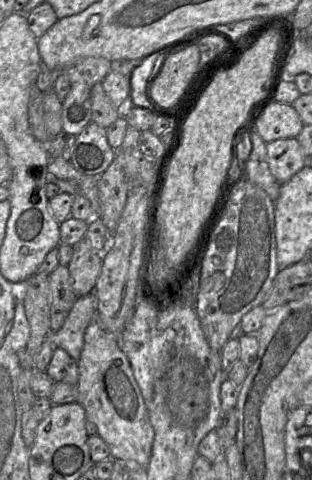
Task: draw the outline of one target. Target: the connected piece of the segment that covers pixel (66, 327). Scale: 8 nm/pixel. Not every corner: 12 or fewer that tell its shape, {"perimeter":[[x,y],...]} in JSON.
{"perimeter":[[95,292],[77,297],[47,338],[77,361],[96,320]]}

